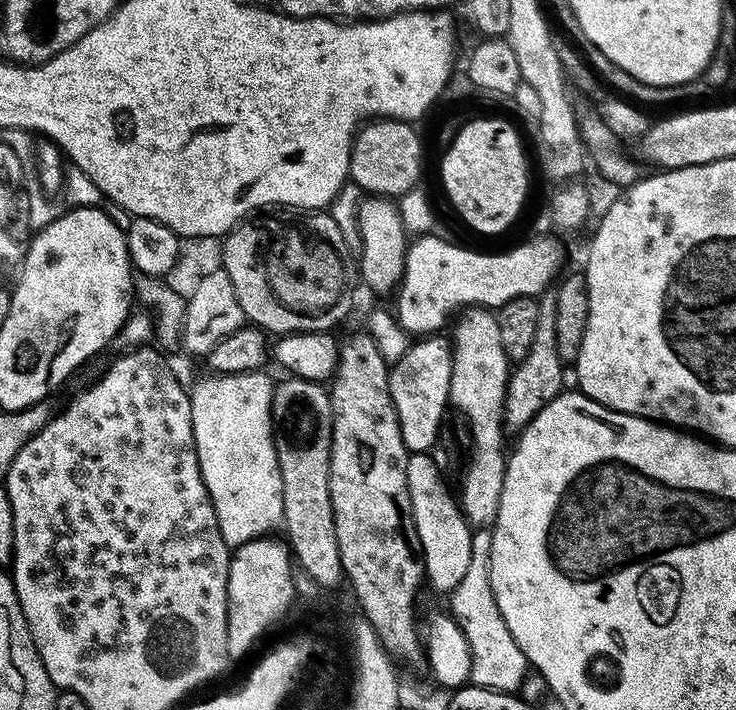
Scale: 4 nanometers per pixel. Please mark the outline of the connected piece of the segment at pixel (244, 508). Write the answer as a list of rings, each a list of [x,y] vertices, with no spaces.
[[[267,371],[239,372],[233,376],[223,374],[208,374],[205,380],[200,380],[196,385],[191,385],[190,395],[192,397],[192,425],[194,426],[194,446],[196,447],[196,457],[198,466],[202,474],[202,482],[212,499],[214,514],[218,518],[220,533],[225,542],[230,546],[239,546],[247,540],[254,540],[263,537],[271,528],[279,529],[284,523],[284,503],[280,493],[280,467],[276,457],[276,442],[274,439],[274,425],[272,422],[272,389],[274,380],[267,376]]]

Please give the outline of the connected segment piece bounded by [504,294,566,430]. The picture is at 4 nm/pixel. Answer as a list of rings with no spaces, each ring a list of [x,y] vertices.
[[[544,294],[539,297],[540,309],[538,310],[538,330],[534,334],[534,343],[531,344],[526,358],[522,358],[511,369],[508,379],[508,389],[504,399],[504,422],[509,429],[523,430],[527,428],[528,423],[540,413],[540,411],[549,404],[555,396],[559,396],[565,391],[564,368],[566,361],[558,354],[558,330],[556,329],[556,297],[552,294]]]

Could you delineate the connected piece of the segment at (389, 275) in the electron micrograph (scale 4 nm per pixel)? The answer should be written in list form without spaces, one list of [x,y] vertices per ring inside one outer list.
[[[373,195],[371,198],[361,199],[360,214],[360,246],[358,249],[358,276],[372,292],[395,293],[404,279],[404,267],[408,257],[410,233],[404,227],[400,209],[391,199]]]

